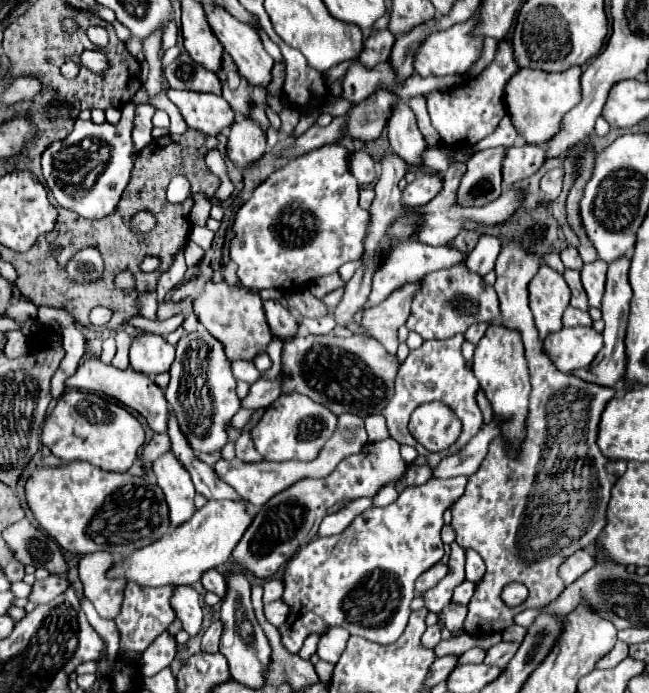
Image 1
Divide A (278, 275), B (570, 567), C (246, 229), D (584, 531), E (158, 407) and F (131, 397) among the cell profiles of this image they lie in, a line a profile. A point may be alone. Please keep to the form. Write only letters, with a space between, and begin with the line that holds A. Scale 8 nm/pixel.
A C
B
D
E F

